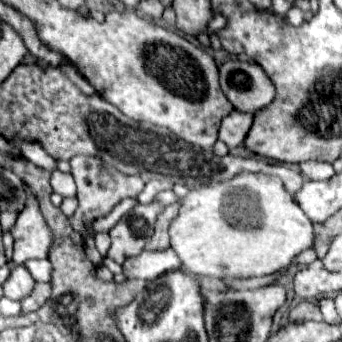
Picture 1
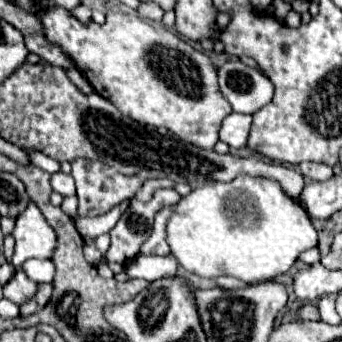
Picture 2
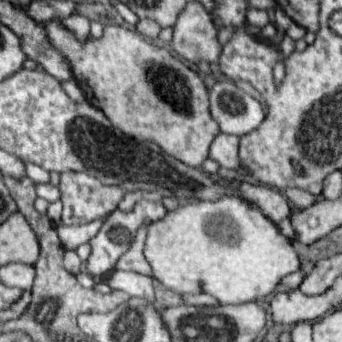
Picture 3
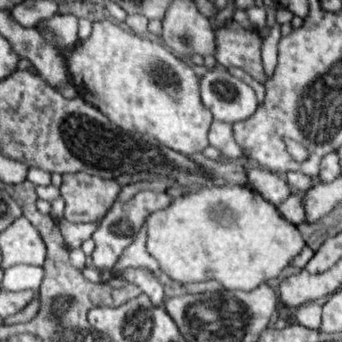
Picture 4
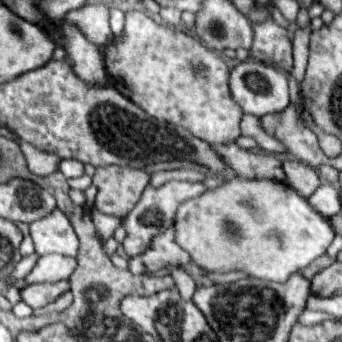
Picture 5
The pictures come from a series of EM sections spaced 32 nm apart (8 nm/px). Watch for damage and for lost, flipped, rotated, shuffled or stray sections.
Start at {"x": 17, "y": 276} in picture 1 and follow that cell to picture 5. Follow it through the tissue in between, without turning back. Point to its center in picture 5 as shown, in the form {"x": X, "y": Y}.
{"x": 37, "y": 297}

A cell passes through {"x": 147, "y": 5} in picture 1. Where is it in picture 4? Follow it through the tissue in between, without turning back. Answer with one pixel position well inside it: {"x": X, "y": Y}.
{"x": 138, "y": 25}

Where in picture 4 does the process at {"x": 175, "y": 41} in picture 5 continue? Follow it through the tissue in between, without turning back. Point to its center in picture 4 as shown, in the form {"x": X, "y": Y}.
{"x": 139, "y": 84}

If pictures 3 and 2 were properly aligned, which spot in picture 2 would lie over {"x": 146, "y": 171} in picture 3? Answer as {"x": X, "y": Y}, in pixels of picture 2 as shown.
{"x": 159, "y": 157}

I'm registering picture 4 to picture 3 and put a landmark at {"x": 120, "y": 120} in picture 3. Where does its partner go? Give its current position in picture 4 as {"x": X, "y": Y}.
{"x": 115, "y": 114}

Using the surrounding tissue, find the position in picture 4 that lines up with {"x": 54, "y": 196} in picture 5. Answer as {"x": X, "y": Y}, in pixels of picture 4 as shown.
{"x": 23, "y": 206}

